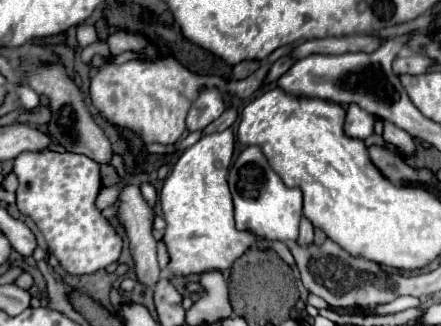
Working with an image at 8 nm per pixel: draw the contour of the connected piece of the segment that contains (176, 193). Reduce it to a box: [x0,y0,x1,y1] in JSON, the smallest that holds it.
[160,129,296,277]

